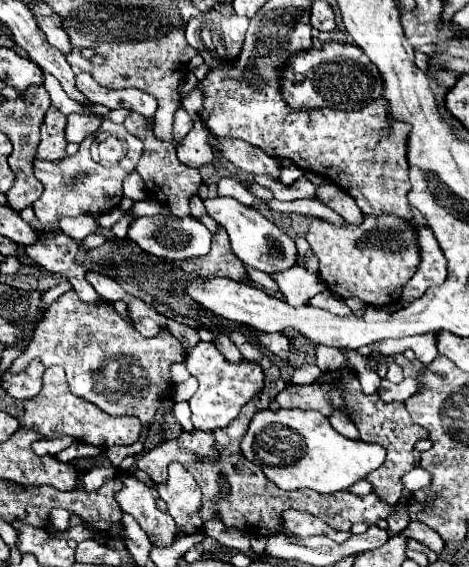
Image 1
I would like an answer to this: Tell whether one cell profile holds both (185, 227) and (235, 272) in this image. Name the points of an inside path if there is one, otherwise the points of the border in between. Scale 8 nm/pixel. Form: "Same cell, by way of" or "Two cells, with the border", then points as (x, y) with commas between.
Two cells, with the border (173, 265), (179, 261), (186, 261), (192, 258), (207, 256), (208, 252), (210, 252), (211, 250), (211, 241), (213, 235)

